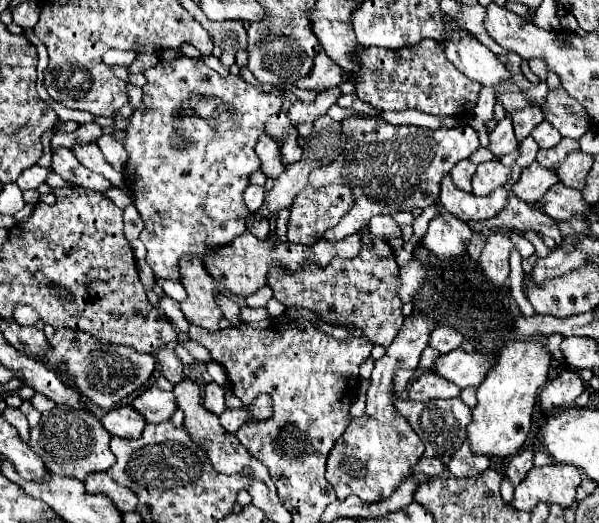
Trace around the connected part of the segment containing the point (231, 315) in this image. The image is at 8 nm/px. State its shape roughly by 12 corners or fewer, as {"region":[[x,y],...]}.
{"region":[[219,293],[215,303],[225,319],[235,325],[239,319],[239,305],[227,295]]}

